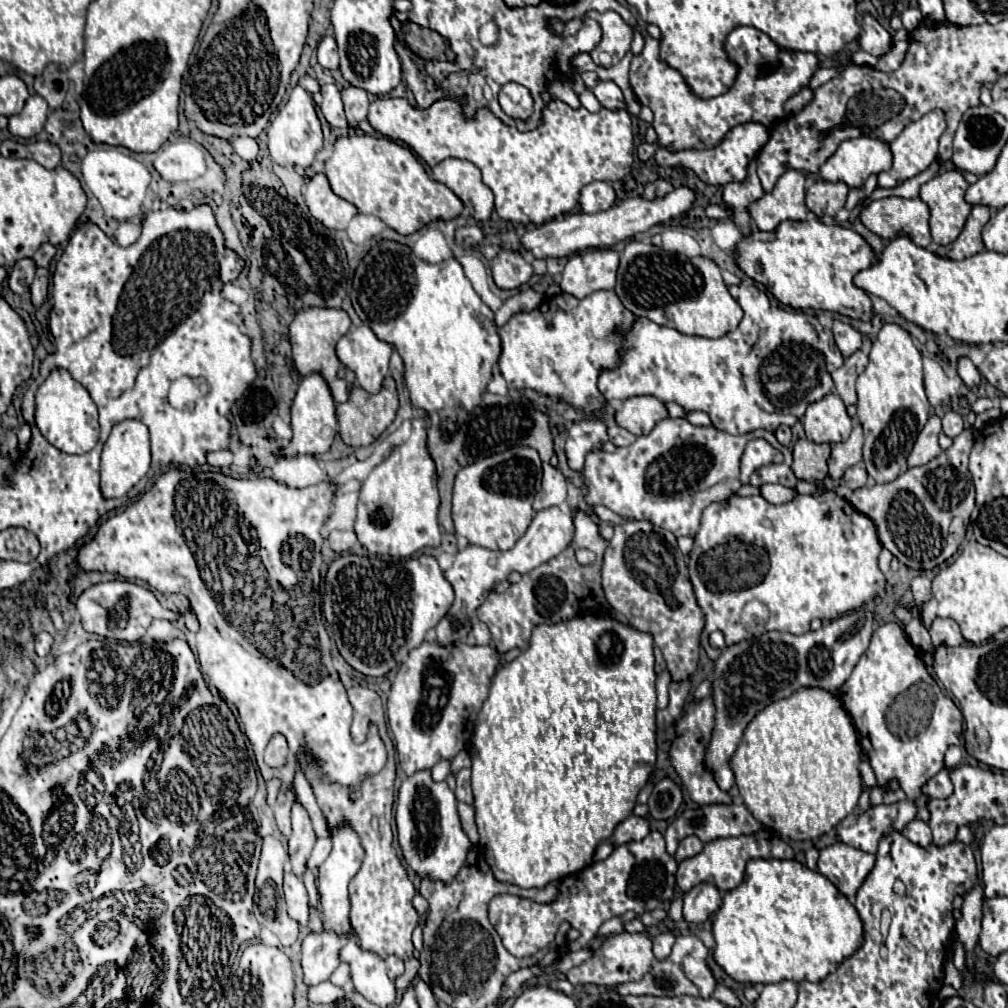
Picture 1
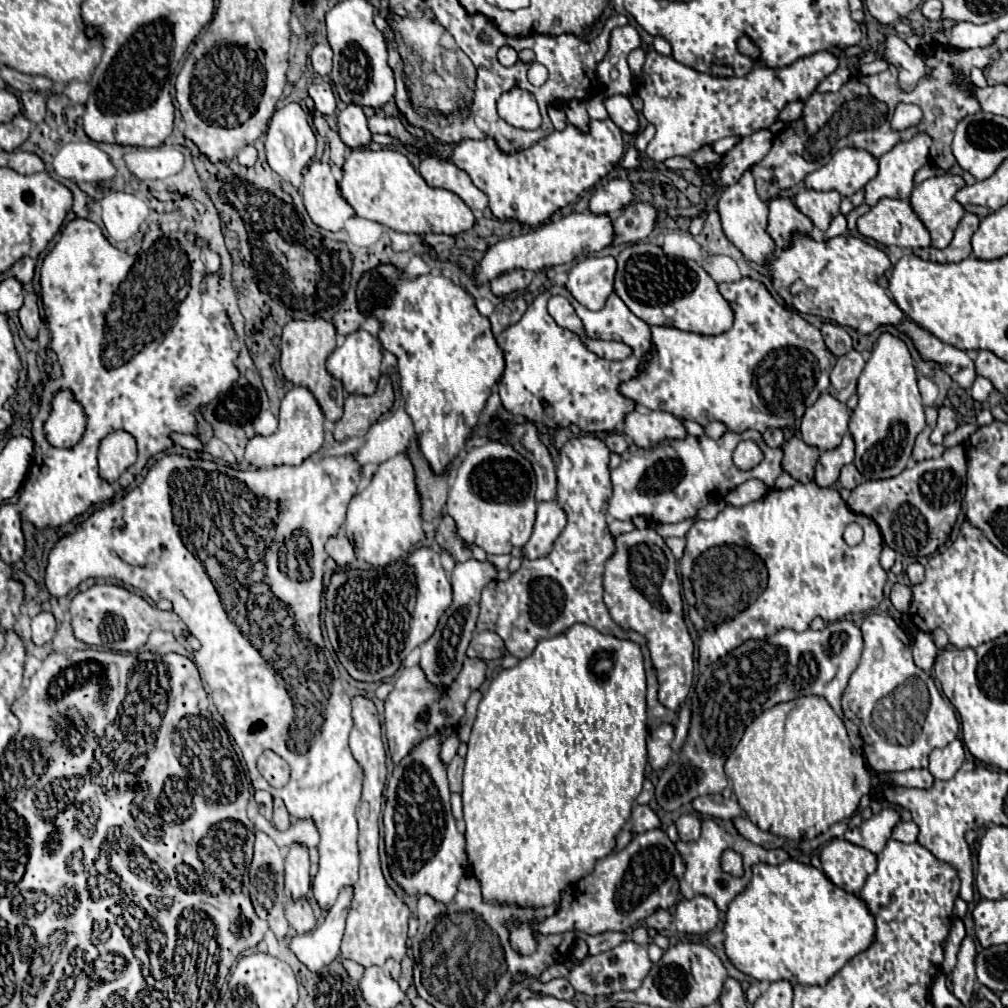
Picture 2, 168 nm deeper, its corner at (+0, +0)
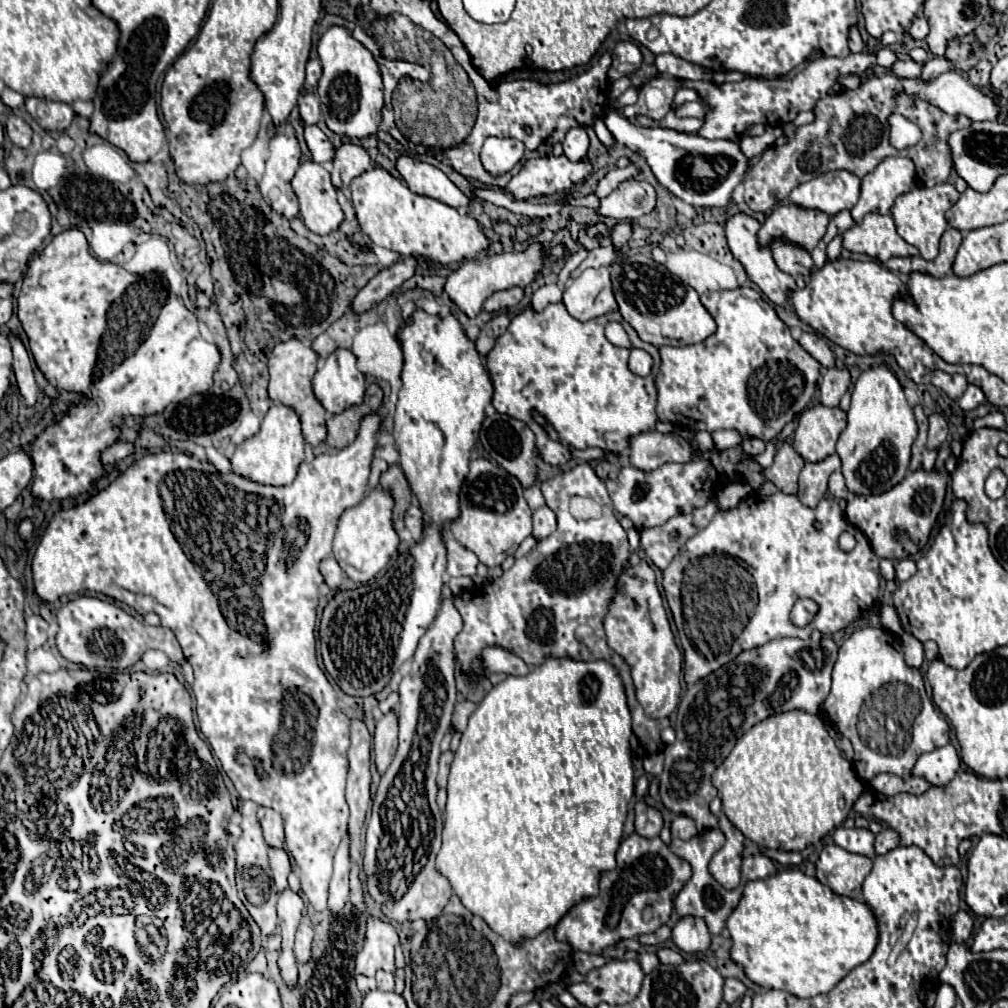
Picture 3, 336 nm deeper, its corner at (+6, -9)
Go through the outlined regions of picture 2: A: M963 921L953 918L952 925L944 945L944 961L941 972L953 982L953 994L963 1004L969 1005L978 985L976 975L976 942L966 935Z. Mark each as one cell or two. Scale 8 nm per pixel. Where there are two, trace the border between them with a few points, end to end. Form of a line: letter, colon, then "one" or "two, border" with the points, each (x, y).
A: two, border (966, 935), (960, 942), (956, 953), (956, 961), (949, 975)

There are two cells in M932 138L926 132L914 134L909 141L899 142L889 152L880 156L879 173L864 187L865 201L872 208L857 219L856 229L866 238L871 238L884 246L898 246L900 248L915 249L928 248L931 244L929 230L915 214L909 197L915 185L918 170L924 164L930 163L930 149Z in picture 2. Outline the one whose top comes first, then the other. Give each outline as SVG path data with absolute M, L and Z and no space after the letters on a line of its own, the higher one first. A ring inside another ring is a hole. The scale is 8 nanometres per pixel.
M926 132L914 134L909 141L899 142L889 152L880 156L879 173L874 176L870 182L864 187L865 201L868 206L873 206L881 198L908 199L915 185L915 177L918 170L924 164L930 163L930 149L932 146L932 138Z
M881 198L876 204L869 209L869 212L862 214L857 219L856 229L866 238L871 238L884 246L898 246L900 248L915 249L928 248L931 244L931 236L929 230L925 228L925 224L915 214L911 203L908 199Z

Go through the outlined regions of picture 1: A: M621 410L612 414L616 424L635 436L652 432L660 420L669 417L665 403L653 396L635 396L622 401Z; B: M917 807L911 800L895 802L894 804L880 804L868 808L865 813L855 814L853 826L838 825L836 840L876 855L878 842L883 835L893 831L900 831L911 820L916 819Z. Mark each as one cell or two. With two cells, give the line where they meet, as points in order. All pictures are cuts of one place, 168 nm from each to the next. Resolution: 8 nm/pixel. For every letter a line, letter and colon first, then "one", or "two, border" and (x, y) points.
A: one
B: one

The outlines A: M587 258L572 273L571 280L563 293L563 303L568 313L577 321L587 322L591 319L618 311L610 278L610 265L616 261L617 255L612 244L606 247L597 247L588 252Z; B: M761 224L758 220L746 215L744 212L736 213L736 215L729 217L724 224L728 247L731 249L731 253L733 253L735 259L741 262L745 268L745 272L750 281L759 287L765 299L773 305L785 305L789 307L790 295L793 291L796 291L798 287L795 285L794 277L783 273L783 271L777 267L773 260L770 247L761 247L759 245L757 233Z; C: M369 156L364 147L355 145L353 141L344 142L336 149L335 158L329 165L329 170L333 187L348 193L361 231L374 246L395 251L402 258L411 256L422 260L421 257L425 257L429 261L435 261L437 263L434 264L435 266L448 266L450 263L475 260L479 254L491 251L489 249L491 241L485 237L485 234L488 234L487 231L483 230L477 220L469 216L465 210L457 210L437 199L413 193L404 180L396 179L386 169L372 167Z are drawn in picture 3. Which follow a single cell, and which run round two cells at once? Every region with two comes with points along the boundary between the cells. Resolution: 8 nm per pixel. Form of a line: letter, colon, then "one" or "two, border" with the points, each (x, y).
A: two, border (608, 267), (601, 265), (596, 268), (585, 268), (579, 276), (570, 281)
B: one
C: two, border (372, 167), (359, 174), (349, 184), (347, 191)

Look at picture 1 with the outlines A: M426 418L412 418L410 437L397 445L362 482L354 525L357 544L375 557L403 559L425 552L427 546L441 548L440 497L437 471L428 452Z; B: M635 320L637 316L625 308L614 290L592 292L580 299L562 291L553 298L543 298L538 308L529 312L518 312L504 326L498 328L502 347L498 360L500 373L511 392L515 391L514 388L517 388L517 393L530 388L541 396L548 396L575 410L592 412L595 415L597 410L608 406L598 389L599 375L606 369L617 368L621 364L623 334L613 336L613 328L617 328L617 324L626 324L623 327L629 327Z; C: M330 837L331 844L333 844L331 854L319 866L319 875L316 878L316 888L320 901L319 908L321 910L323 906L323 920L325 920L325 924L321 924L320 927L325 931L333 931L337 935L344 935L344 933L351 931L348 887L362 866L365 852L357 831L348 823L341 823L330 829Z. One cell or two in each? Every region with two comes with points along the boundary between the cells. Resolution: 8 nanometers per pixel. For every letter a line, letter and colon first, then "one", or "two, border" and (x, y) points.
A: one
B: one
C: one

